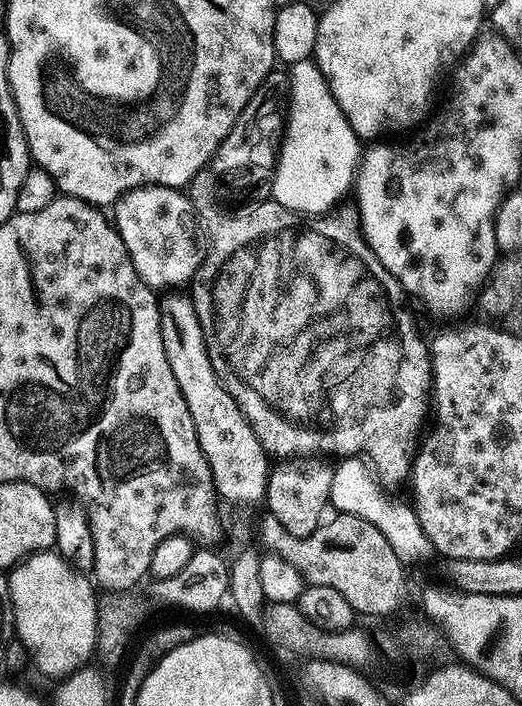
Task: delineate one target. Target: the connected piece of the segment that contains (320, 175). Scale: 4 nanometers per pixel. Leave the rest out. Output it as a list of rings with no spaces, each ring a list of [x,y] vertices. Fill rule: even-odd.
[[[315,59],[303,60],[291,65],[290,79],[292,90],[288,101],[288,123],[284,129],[284,140],[280,143],[280,157],[276,160],[276,175],[270,181],[271,199],[277,200],[292,212],[301,213],[309,218],[328,214],[344,195],[353,191],[356,172],[360,167],[362,141],[354,134],[346,114],[338,106],[322,70]]]

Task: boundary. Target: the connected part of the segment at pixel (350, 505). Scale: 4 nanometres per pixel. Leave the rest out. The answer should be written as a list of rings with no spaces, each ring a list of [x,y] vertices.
[[[346,456],[333,467],[330,504],[333,509],[337,508],[335,510],[337,513],[362,518],[370,522],[370,526],[378,526],[386,542],[394,546],[394,554],[398,554],[398,558],[406,566],[412,565],[411,563],[419,556],[433,555],[434,549],[430,538],[426,538],[411,503],[404,501],[403,504],[402,501],[388,496],[388,492],[389,489],[380,483],[367,459],[360,456]]]

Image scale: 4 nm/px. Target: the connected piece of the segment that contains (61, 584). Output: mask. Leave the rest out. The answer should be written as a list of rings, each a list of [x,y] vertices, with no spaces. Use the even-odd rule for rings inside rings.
[[[56,550],[24,557],[7,573],[7,578],[14,632],[28,649],[31,663],[36,663],[37,670],[44,676],[63,678],[85,667],[96,650],[98,592],[93,581]]]

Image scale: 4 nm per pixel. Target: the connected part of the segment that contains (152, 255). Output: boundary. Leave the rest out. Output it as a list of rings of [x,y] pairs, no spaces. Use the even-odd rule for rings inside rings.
[[[147,184],[135,188],[120,197],[114,205],[114,227],[119,234],[134,270],[144,279],[144,283],[153,290],[159,288],[176,288],[179,284],[187,285],[200,269],[202,248],[196,245],[196,228],[198,217],[192,211],[192,201],[181,189],[167,188],[157,184]]]

